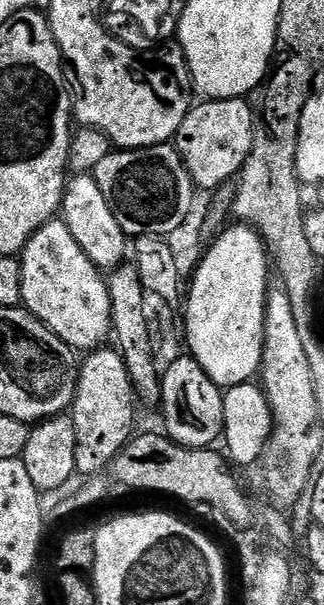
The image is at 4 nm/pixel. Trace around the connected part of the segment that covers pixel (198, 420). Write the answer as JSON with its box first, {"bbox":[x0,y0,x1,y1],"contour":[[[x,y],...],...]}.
{"bbox":[159,353,225,451],"contour":[[[185,353],[168,368],[164,368],[161,376],[161,401],[159,412],[165,418],[164,434],[178,443],[180,447],[190,447],[192,451],[204,451],[214,446],[213,442],[222,438],[225,430],[223,417],[222,388],[218,387],[211,377],[195,361],[193,356]]]}

